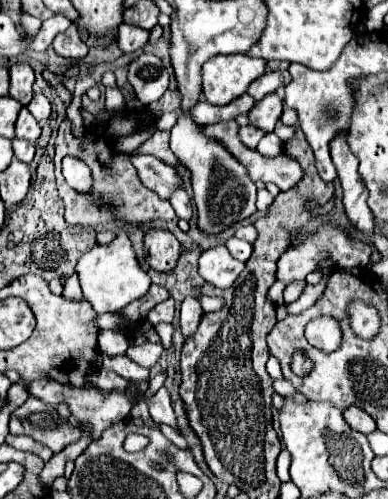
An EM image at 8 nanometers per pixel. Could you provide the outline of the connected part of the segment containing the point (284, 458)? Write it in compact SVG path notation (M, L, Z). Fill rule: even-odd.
M284 449L284 451L278 455L278 477L280 477L282 483L288 483L288 481L290 481L288 467L290 467L290 453Z

